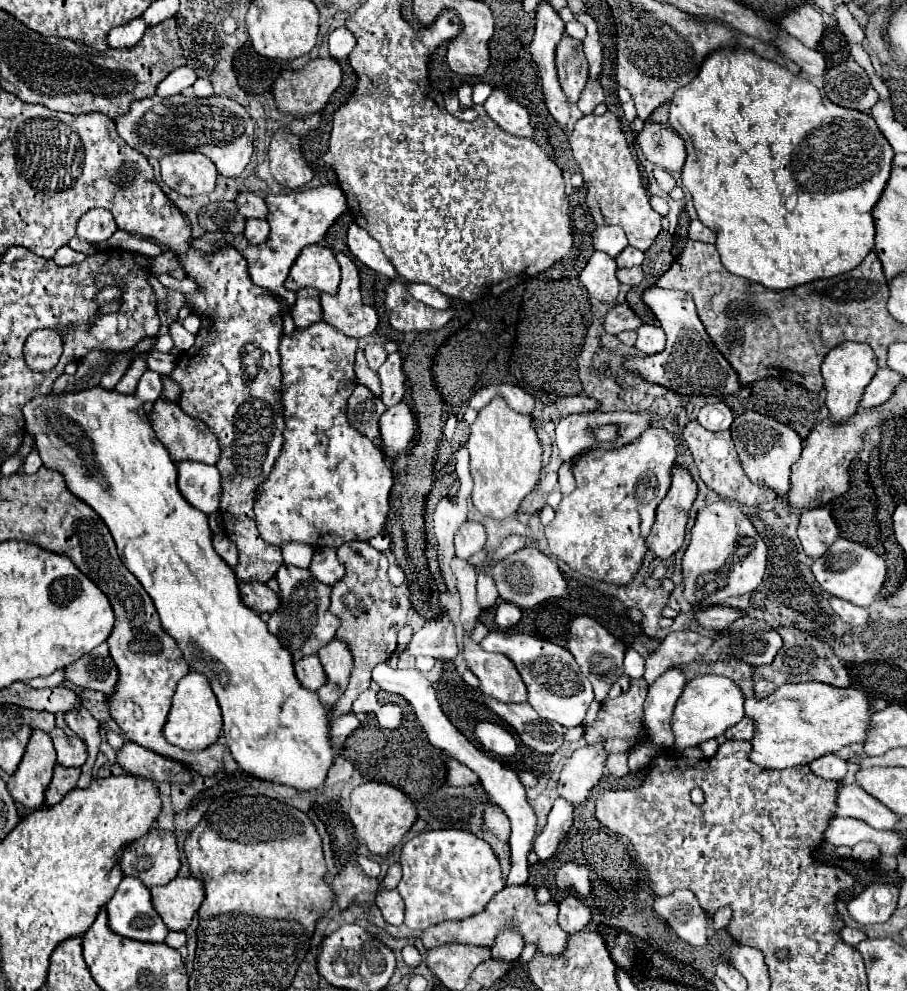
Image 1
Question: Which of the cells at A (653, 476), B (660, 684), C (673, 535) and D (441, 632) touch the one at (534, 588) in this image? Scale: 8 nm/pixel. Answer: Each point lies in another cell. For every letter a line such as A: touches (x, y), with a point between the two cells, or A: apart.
A: touches (551, 555)
B: apart
C: apart
D: apart

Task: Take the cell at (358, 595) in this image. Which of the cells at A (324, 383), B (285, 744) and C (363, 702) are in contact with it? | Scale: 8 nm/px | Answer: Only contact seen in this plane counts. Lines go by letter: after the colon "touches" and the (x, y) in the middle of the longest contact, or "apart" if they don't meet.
A: touches (352, 540)
B: touches (329, 717)
C: touches (356, 699)

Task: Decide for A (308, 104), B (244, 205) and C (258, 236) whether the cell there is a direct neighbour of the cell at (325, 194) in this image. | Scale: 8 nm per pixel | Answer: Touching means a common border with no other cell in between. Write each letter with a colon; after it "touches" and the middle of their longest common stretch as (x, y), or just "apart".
A: apart
B: touches (267, 206)
C: touches (262, 243)

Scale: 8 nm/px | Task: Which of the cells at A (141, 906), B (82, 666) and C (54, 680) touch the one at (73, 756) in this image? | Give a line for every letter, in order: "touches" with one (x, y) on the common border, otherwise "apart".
A: apart
B: apart
C: apart

